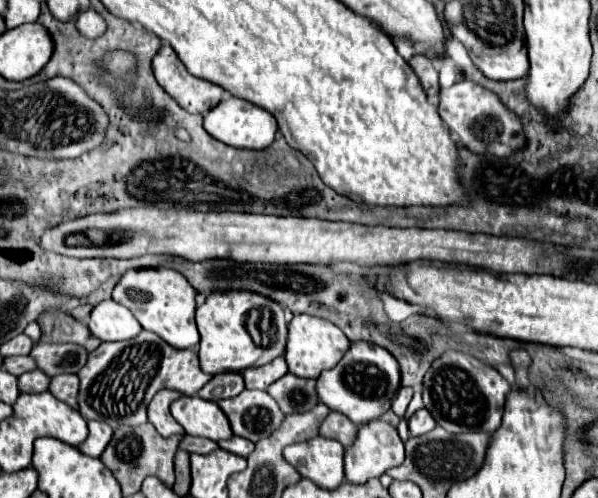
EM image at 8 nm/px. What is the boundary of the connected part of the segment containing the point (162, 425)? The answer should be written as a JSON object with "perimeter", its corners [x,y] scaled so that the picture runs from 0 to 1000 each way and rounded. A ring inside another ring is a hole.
{"perimeter":[[[266,783],[253,811],[249,811],[249,847],[263,859],[269,876],[289,876],[289,871],[306,871],[306,859],[293,847],[293,839],[283,827],[283,815],[289,803],[303,799],[306,791],[296,783]]]}

